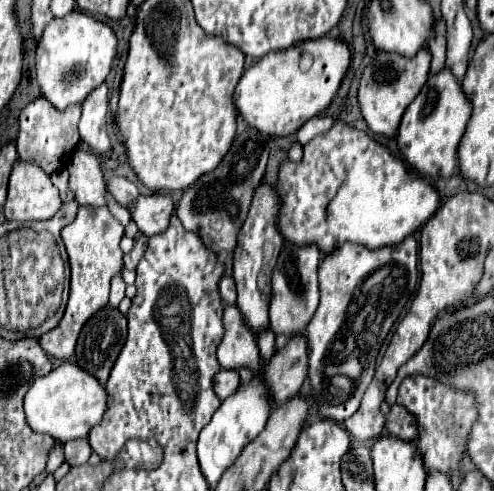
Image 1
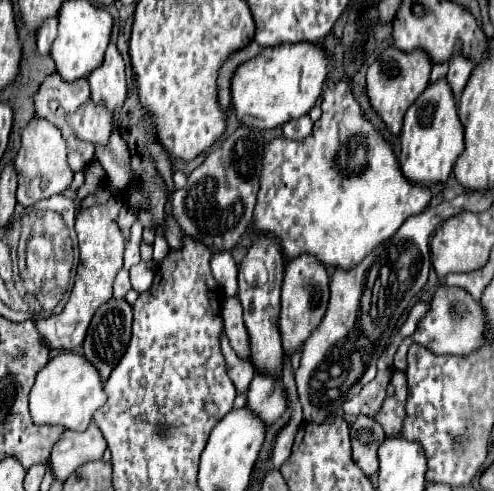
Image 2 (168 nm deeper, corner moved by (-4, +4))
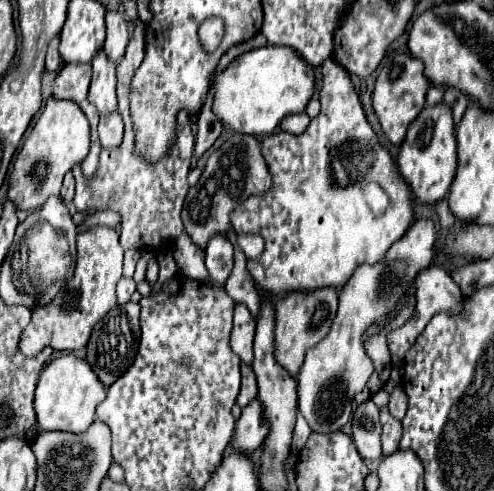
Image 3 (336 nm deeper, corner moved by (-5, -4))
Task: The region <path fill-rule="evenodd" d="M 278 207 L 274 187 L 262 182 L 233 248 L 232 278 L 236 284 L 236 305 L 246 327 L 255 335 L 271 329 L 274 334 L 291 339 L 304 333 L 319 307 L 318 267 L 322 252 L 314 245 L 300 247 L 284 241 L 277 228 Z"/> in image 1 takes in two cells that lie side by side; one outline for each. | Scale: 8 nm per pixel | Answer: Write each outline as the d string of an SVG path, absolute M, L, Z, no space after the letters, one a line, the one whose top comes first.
M262 182L253 195L248 219L245 219L236 247L233 248L232 278L236 284L236 305L246 327L250 328L255 335L259 335L262 330L270 329L269 303L272 296L272 275L284 246L284 239L277 228L278 207L274 187Z
M284 241L278 261L272 275L272 296L269 303L270 329L276 335L288 339L302 335L309 321L316 315L320 301L318 267L322 252L317 246L295 246Z

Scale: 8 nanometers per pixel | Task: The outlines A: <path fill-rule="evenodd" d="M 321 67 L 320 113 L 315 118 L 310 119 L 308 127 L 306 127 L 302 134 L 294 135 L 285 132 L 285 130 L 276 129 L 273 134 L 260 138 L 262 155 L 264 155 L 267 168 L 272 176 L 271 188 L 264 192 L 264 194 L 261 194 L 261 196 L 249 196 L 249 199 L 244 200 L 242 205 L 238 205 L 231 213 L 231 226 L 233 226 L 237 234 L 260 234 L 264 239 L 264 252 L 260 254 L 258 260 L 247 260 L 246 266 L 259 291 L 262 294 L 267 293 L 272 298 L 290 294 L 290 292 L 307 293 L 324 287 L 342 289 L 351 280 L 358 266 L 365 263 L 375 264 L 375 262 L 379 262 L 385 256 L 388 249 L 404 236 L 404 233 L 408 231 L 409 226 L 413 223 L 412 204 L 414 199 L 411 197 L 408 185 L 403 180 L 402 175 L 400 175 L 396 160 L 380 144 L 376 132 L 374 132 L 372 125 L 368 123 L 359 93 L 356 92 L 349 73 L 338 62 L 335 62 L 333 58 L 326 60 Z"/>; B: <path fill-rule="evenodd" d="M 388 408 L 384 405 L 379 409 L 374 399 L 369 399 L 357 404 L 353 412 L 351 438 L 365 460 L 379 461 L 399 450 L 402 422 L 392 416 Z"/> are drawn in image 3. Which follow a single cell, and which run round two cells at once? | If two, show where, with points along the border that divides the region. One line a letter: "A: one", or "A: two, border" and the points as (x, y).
A: one
B: two, border (379, 409), (378, 416), (381, 425), (380, 449), (382, 456)

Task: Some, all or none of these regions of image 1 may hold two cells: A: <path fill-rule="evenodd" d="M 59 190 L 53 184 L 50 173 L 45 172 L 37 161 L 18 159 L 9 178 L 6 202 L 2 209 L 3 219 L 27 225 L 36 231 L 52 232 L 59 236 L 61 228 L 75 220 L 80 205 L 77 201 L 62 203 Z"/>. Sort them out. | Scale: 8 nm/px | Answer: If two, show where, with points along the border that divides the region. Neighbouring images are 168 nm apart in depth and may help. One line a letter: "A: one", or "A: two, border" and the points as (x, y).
A: two, border (62, 203), (49, 218), (33, 219), (25, 224)

